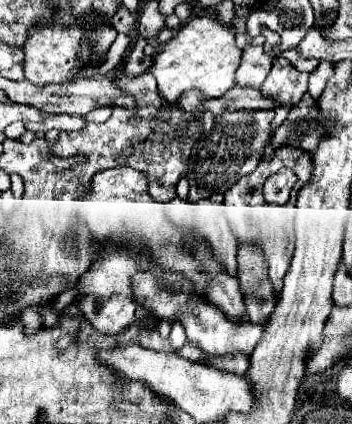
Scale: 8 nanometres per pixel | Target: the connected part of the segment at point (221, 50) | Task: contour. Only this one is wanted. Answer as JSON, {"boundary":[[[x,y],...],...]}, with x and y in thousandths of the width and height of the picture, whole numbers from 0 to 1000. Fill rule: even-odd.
{"boundary":[[[551,40],[466,106],[426,167],[449,191],[449,215],[477,243],[500,243],[534,210],[563,210],[580,233],[608,233],[670,200],[665,172],[682,153],[682,134],[688,120],[665,106],[665,73],[602,40]]]}

